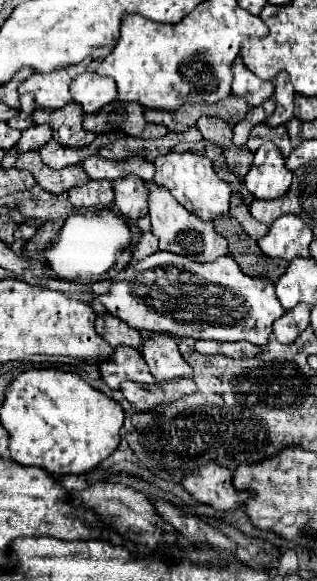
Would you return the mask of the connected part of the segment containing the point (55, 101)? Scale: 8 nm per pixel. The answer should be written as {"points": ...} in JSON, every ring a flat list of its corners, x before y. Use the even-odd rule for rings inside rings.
{"points":[[75,65,71,69,61,69,59,73,49,73,49,75,33,73,27,81,23,81,19,85,19,95,31,93,35,97,37,107,61,109,67,103,71,103,69,83,77,75,79,75,79,71,77,71]]}

